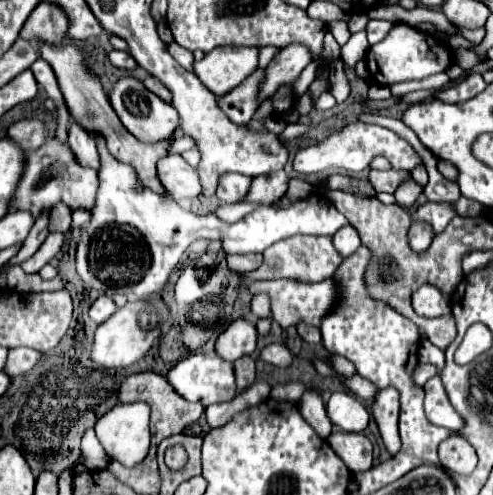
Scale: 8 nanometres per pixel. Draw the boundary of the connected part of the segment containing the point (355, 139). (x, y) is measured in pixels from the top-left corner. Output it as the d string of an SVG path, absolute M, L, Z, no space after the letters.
M351 123L351 125L345 125L341 131L337 131L335 135L323 139L321 143L299 149L295 155L295 161L293 161L293 169L297 173L307 173L307 175L309 173L323 173L323 175L339 173L339 175L359 177L371 167L371 161L379 155L389 159L393 169L411 171L417 163L421 163L419 155L413 151L413 147L405 139L397 137L393 131L377 127L377 125L367 125L367 123Z

